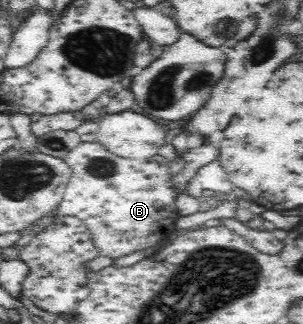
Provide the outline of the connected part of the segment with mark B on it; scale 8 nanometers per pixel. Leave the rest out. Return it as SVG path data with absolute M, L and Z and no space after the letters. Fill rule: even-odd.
M80 141L67 150L63 160L70 166L72 179L66 185L64 199L58 205L58 213L75 215L82 220L102 255L120 257L148 245L156 246L162 239L176 233L174 224L180 216L176 207L178 194L170 186L172 178L167 172L168 159L160 154L141 159L118 157L103 148L98 141Z

